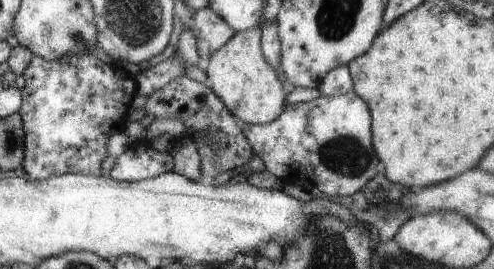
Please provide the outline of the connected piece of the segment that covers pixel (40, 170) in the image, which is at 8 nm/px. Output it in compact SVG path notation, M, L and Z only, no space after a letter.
M90 54L64 55L59 59L44 60L33 56L22 72L24 86L21 105L17 113L24 131L23 157L20 167L29 180L44 180L61 174L101 175L100 165L107 156L106 145L115 131L123 131L127 123L127 111L137 94L135 75L120 65L101 62Z

